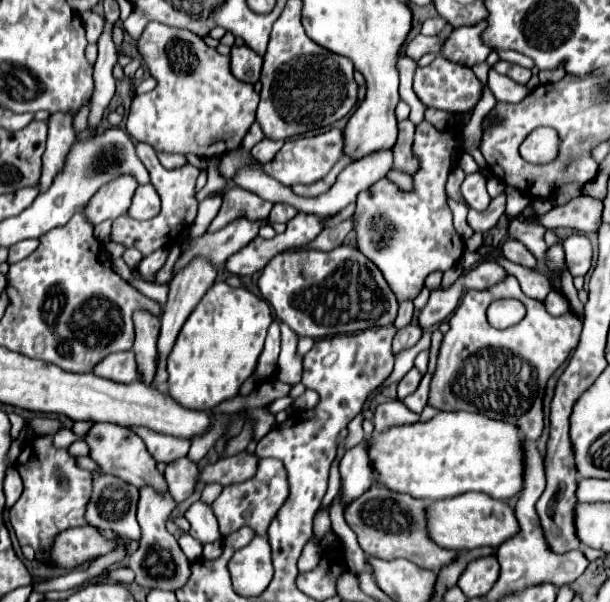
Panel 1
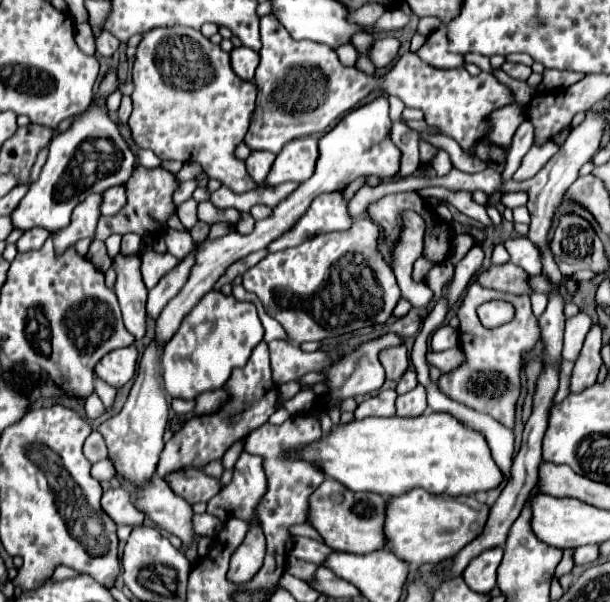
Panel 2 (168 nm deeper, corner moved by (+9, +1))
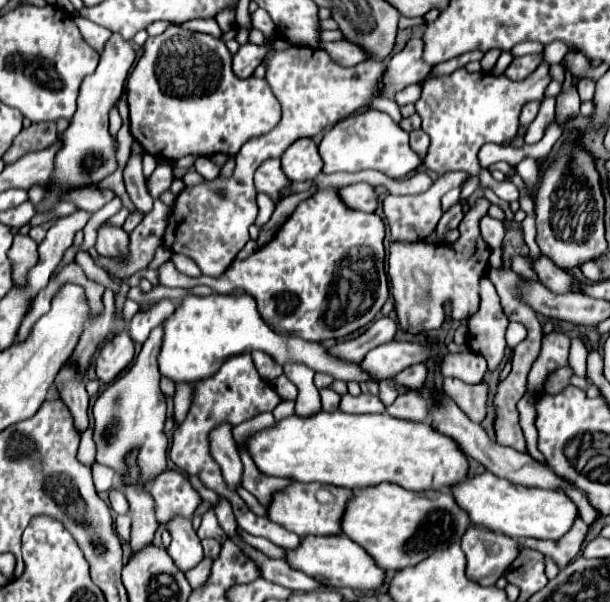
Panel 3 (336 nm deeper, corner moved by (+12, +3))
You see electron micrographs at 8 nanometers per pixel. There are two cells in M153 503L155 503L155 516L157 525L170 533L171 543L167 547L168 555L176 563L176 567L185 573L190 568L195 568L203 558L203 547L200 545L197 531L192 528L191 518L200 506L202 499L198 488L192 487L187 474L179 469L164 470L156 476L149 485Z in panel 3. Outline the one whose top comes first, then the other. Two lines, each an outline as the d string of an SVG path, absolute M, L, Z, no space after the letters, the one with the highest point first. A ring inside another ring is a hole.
M179 469L164 470L149 485L157 525L164 527L173 516L191 519L202 499L198 488L192 487L187 474Z
M179 515L173 516L168 520L167 525L162 527L170 533L171 537L171 543L167 547L168 555L182 573L197 567L203 558L201 540L192 527L191 519Z

